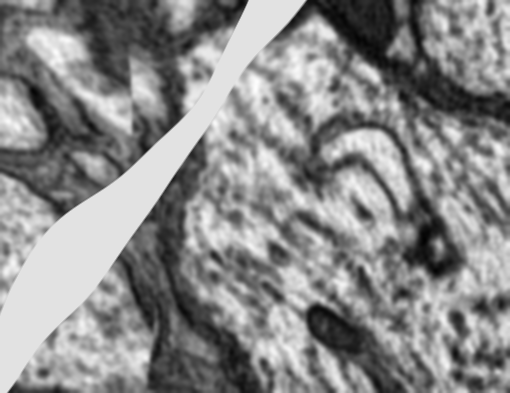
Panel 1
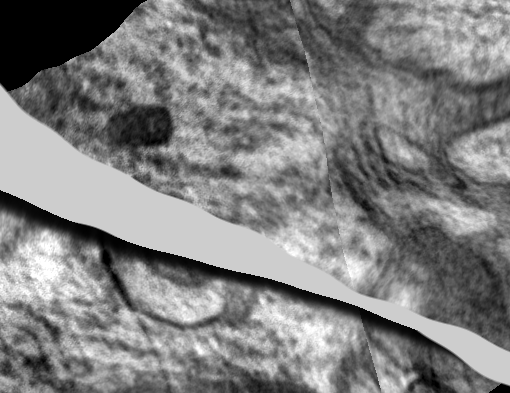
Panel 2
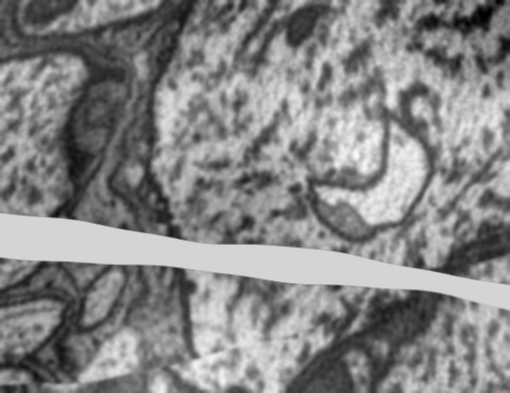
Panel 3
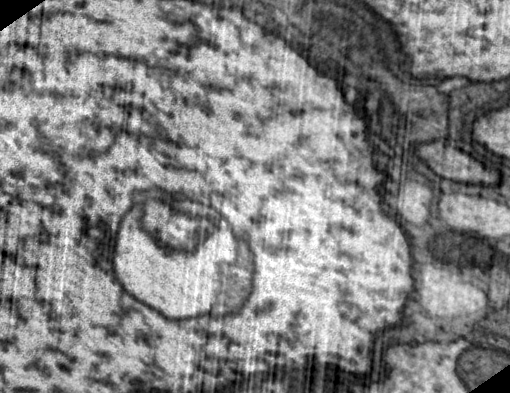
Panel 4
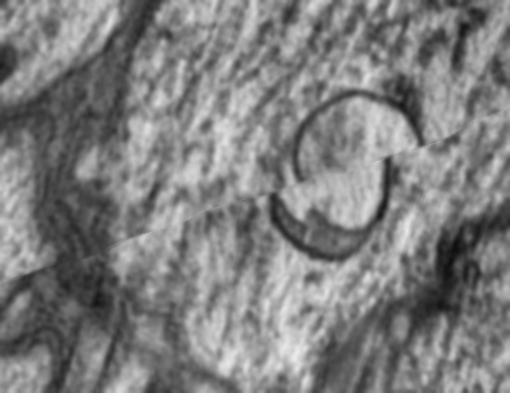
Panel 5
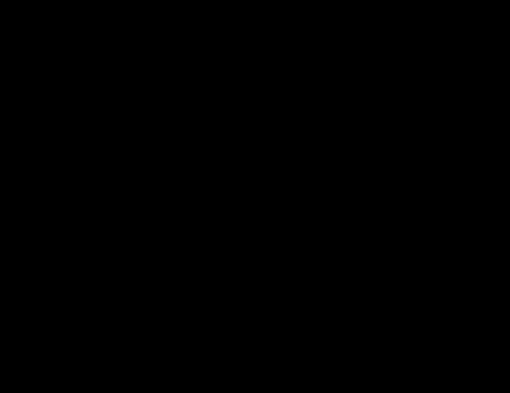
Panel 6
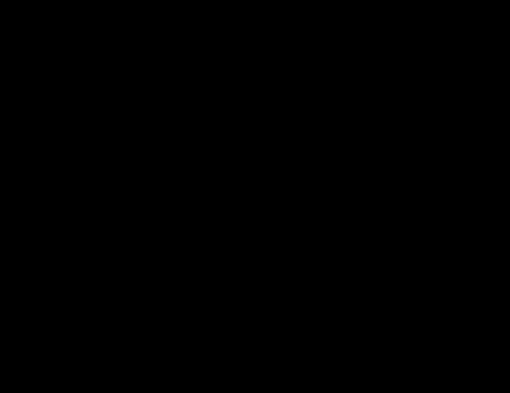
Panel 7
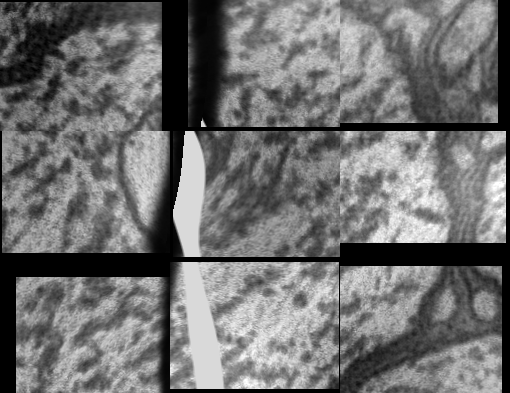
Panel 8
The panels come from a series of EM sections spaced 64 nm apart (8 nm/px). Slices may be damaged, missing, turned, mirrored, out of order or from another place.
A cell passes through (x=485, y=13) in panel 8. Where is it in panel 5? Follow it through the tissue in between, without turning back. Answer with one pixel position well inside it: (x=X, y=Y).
(x=89, y=358)

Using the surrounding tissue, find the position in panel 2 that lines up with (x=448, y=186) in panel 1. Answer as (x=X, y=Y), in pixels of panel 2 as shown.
(x=98, y=309)

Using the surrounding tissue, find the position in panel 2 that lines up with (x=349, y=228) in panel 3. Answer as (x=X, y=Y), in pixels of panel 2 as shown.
(x=240, y=308)

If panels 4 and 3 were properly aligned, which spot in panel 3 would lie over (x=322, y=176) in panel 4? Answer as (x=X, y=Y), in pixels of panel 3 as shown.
(x=203, y=204)

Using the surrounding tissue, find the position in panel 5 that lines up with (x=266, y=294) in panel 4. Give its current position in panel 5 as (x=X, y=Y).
(x=309, y=268)

